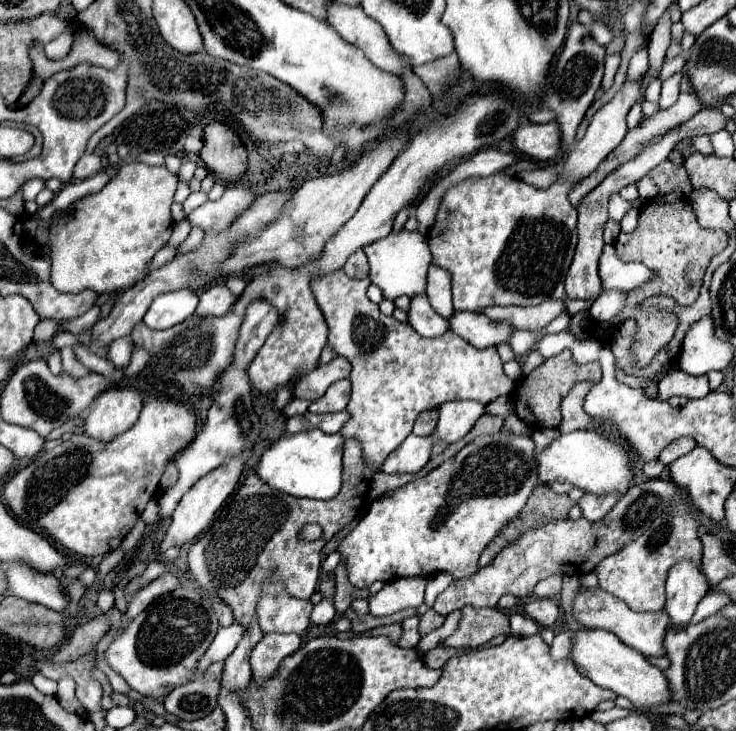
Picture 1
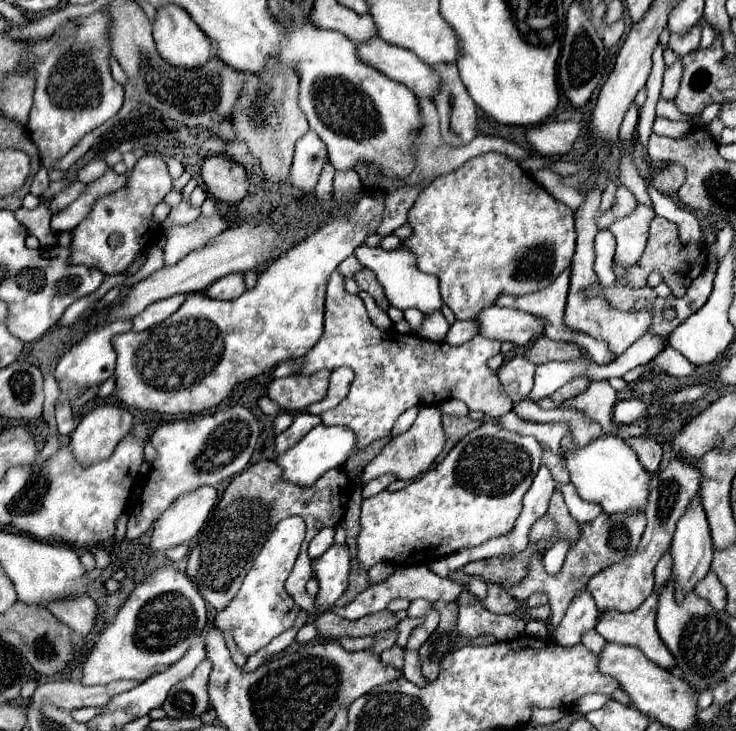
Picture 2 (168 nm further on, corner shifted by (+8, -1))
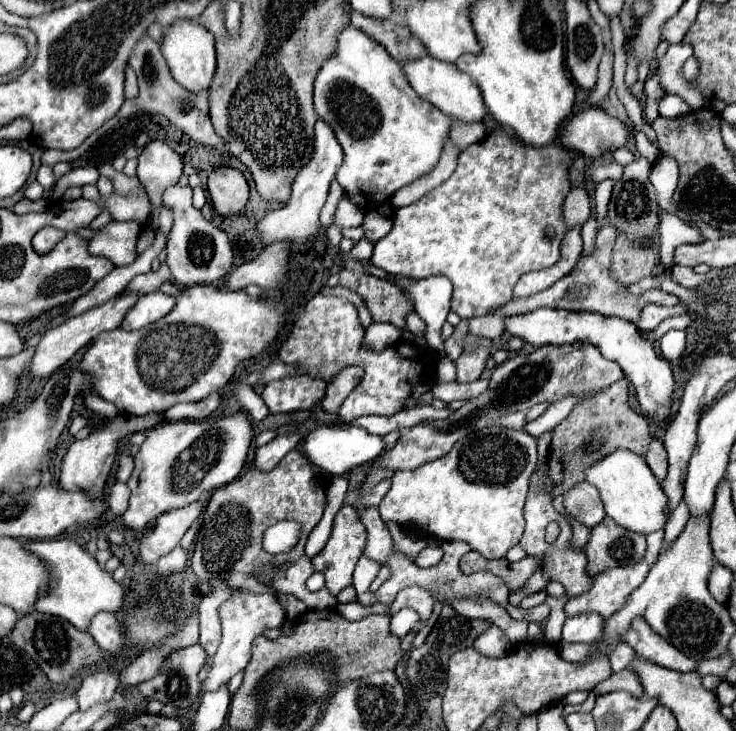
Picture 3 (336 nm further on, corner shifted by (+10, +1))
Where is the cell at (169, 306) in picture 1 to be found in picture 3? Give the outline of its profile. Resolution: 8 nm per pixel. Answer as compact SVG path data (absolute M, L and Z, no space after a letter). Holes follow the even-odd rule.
M161 290L141 296L139 302L123 318L121 328L123 330L139 330L151 322L157 322L159 318L163 318L165 314L171 312L171 308L175 306L175 300L177 298L167 296Z

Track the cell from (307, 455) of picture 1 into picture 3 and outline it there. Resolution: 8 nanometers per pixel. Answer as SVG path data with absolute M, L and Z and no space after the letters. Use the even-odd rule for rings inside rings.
M323 424L323 426L317 426L311 432L307 432L301 442L301 452L305 454L305 458L313 466L321 468L323 472L327 472L331 476L341 476L341 474L349 472L351 468L373 460L375 456L381 454L381 450L383 450L381 436L373 436L365 428L359 428L359 426Z

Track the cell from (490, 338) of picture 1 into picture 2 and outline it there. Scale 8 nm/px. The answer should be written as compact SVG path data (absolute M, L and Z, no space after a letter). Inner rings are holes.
M485 308L477 322L481 324L481 336L489 336L499 342L513 342L515 346L527 346L529 342L543 336L545 322L541 316L533 316L515 308Z

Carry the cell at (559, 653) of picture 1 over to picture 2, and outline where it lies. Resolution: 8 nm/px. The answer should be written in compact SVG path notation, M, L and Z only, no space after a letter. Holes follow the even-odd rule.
M589 592L579 594L571 602L571 606L569 606L563 622L559 624L559 628L555 630L553 640L557 644L561 644L561 646L575 646L575 644L579 644L581 636L585 632L595 630L595 626L599 622L599 616L601 616L601 612L597 610L597 606L591 600Z

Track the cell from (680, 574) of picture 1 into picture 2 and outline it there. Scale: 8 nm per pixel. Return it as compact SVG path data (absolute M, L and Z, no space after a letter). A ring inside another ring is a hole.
M699 492L691 500L689 508L677 522L677 530L671 542L671 554L673 554L673 580L675 580L675 596L681 600L689 590L695 588L695 584L709 572L711 560L713 560L713 542L711 542L711 528L705 516L705 510L701 506Z

